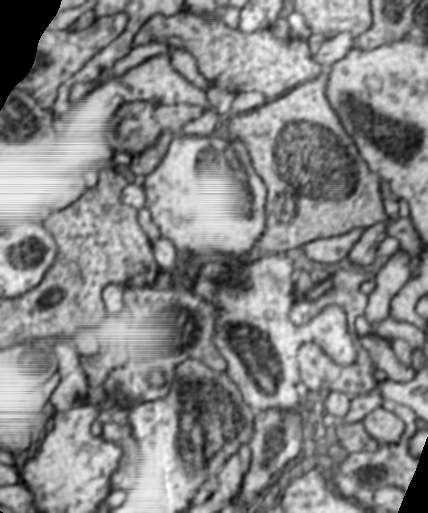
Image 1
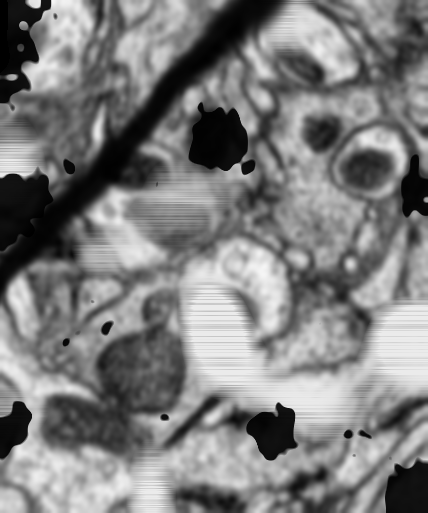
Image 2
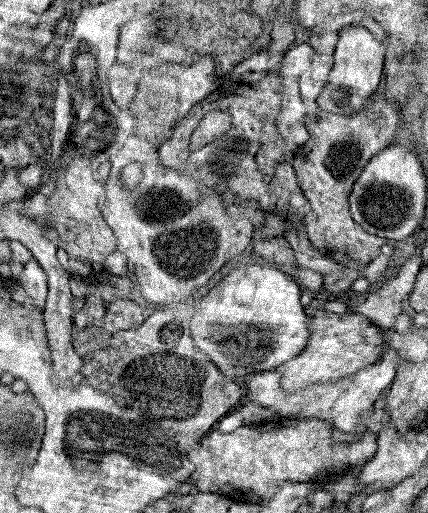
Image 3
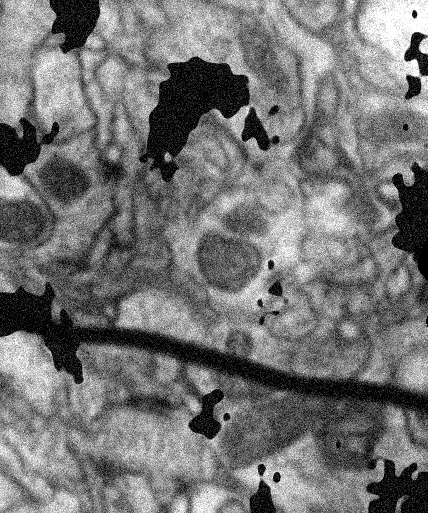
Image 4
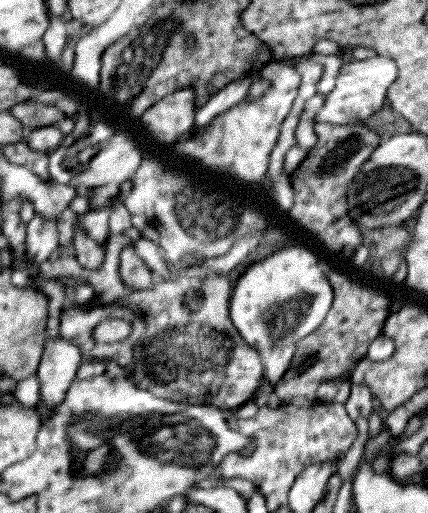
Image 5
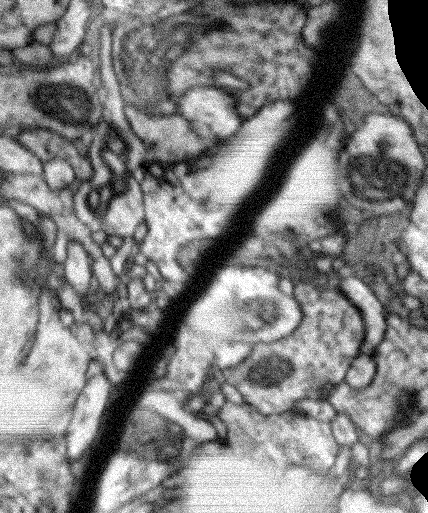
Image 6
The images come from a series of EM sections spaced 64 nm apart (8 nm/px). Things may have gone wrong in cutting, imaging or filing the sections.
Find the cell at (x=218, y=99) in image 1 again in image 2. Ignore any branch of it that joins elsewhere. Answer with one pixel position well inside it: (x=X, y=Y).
(x=244, y=407)

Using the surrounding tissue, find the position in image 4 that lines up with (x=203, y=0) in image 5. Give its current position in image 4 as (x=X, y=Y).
(x=209, y=6)

